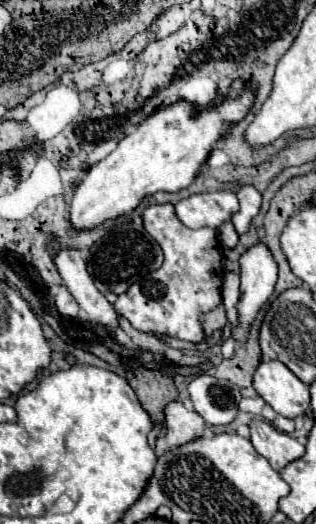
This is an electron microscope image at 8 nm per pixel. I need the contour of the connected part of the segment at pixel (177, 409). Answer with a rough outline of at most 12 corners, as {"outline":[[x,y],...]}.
{"outline":[[182,402],[166,406],[166,436],[158,456],[204,436],[204,420]]}

